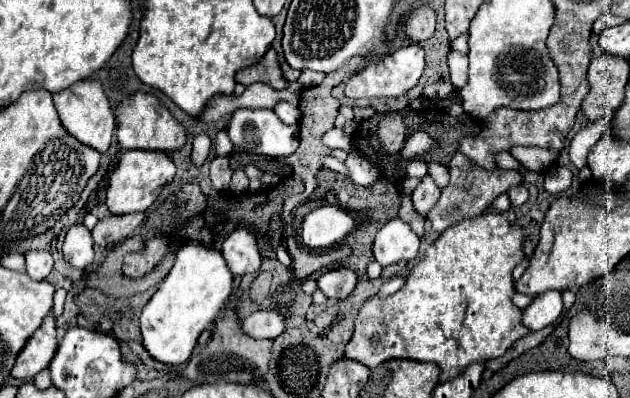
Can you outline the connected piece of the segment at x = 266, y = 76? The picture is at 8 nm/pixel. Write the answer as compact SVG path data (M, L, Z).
M268 49L268 53L262 57L260 63L246 67L246 69L240 69L236 73L236 81L242 85L252 85L256 81L262 81L278 91L288 89L288 85L290 85L282 73L282 67L278 63L278 55L274 49Z

